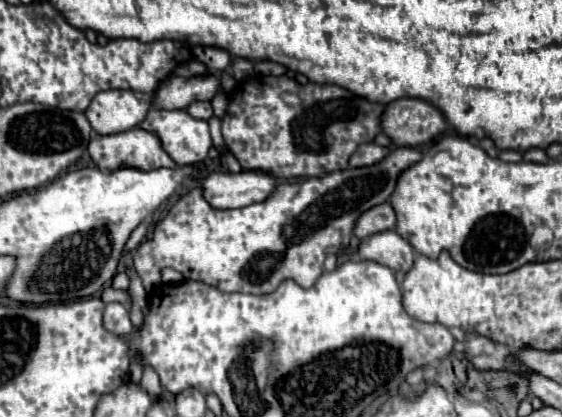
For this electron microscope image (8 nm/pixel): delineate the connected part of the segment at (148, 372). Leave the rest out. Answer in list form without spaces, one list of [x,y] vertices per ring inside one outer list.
[[[144,367],[144,375],[142,375],[142,381],[140,381],[140,387],[146,389],[152,399],[158,399],[162,395],[162,387],[160,387],[158,375],[156,375],[156,371],[152,367]]]

